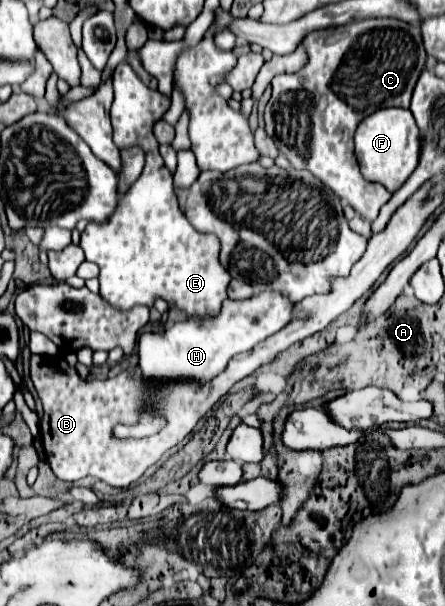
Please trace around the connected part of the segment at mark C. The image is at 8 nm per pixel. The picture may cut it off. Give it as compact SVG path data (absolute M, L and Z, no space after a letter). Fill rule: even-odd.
M420 25L376 27L376 31L314 31L306 43L306 65L292 75L272 81L272 97L264 111L266 133L296 169L306 169L348 201L356 213L374 221L380 205L390 201L390 191L370 183L358 171L354 157L354 131L358 123L382 107L408 107L414 85L426 67ZM308 91L308 93L292 93Z

